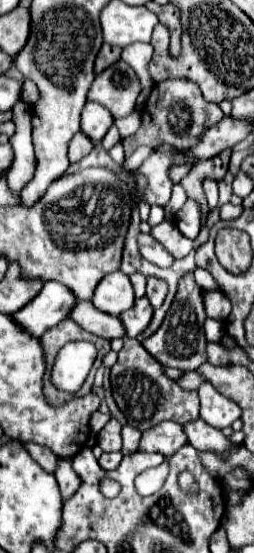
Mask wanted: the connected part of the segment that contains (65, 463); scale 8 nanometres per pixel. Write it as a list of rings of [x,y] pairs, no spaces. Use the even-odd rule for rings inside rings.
[[[59,459],[59,467],[55,471],[55,477],[57,477],[57,483],[61,487],[63,499],[71,497],[75,493],[75,489],[79,489],[79,475],[71,469],[69,459]]]

